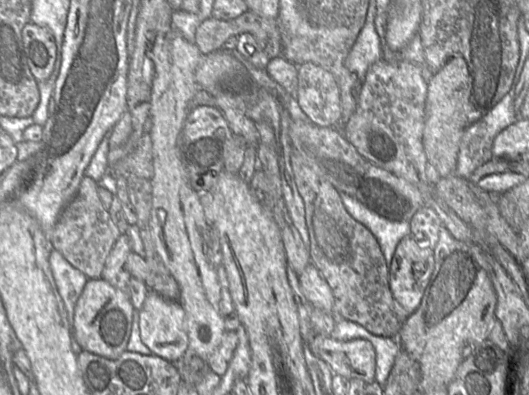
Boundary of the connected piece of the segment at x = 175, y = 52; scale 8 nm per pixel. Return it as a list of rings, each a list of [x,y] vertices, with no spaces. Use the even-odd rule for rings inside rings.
[[[173,25],[168,33],[158,33],[153,45],[155,73],[149,117],[152,122],[150,137],[154,174],[151,178],[150,231],[158,255],[180,288],[179,303],[185,311],[189,339],[182,356],[185,365],[193,357],[199,357],[207,364],[210,356],[219,347],[225,331],[224,317],[220,312],[221,286],[216,268],[207,256],[211,227],[205,220],[199,193],[190,184],[179,150],[179,138],[190,110],[189,104],[199,89],[195,71],[202,56],[197,45],[186,41]]]

